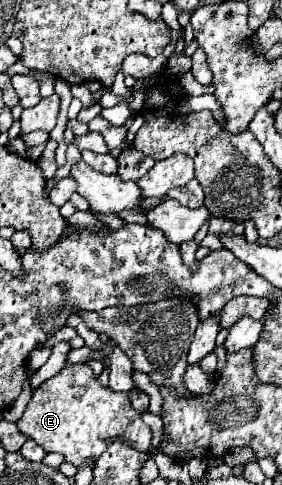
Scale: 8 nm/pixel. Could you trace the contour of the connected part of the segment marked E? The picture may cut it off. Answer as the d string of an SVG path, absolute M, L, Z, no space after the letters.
M88 364L64 366L54 378L38 386L16 424L22 434L38 442L46 452L60 452L66 462L76 468L92 466L116 438L128 436L126 440L130 440L130 444L140 452L148 452L152 440L150 428L130 406L128 394L100 386Z

